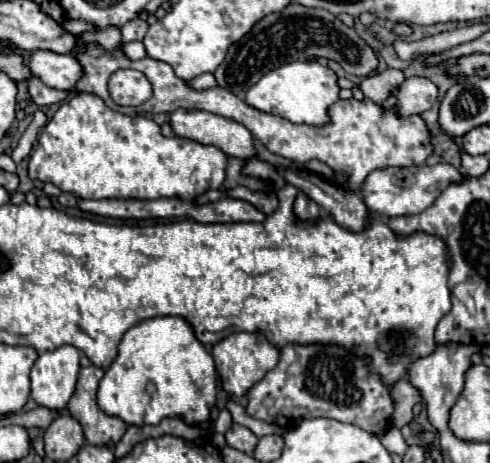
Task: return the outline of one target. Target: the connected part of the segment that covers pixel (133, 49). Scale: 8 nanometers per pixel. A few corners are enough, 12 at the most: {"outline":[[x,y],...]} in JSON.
{"outline":[[128,42],[116,46],[126,58],[146,58],[142,42]]}

